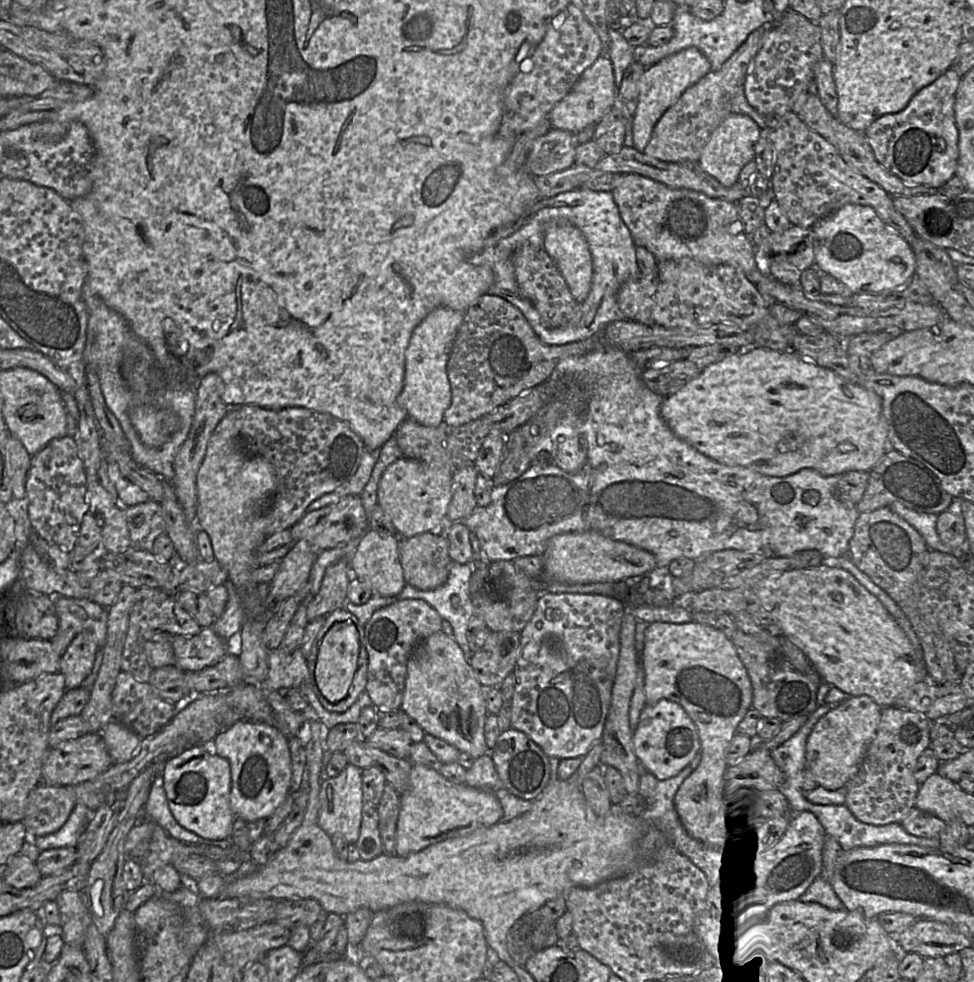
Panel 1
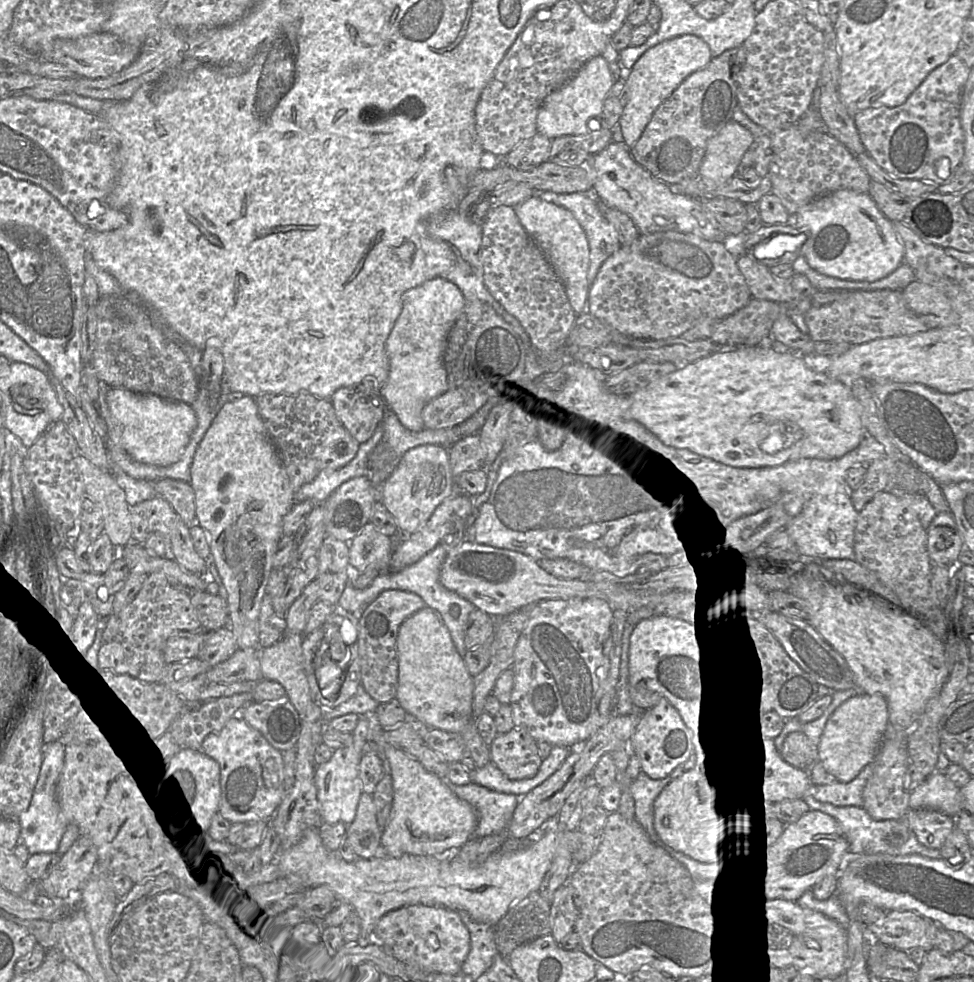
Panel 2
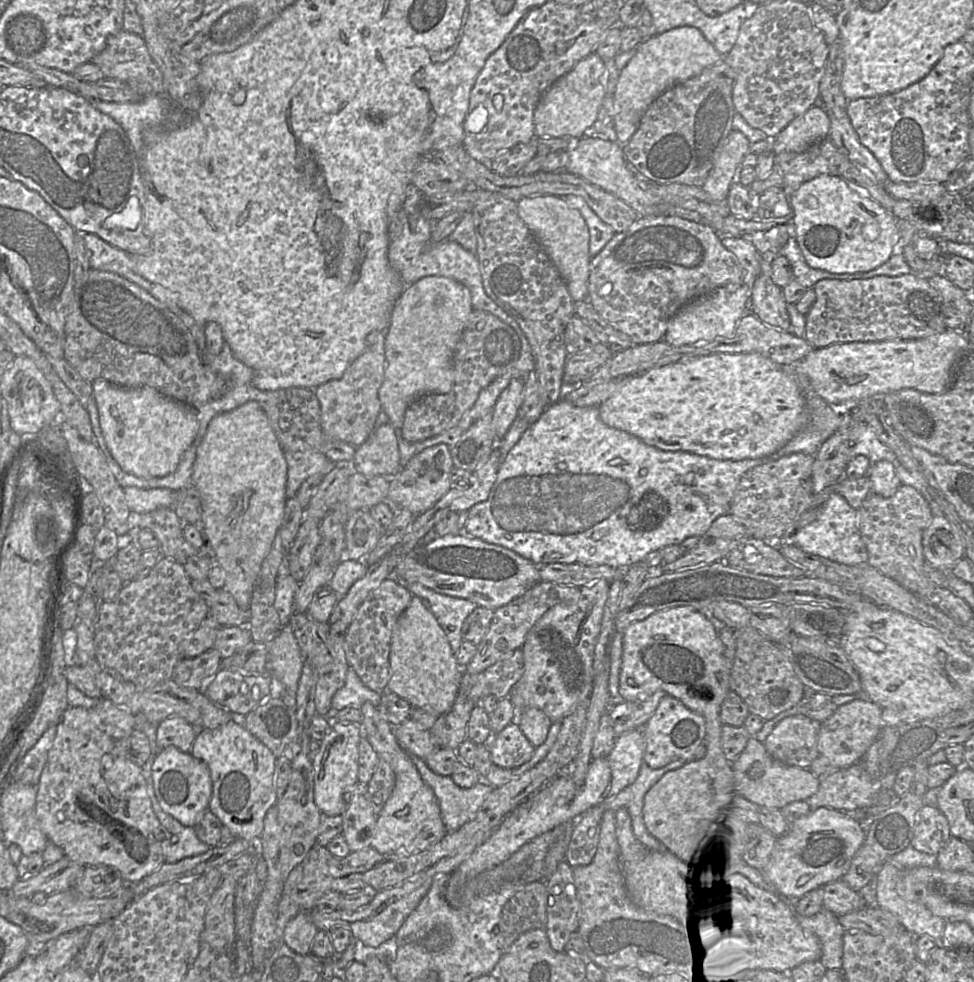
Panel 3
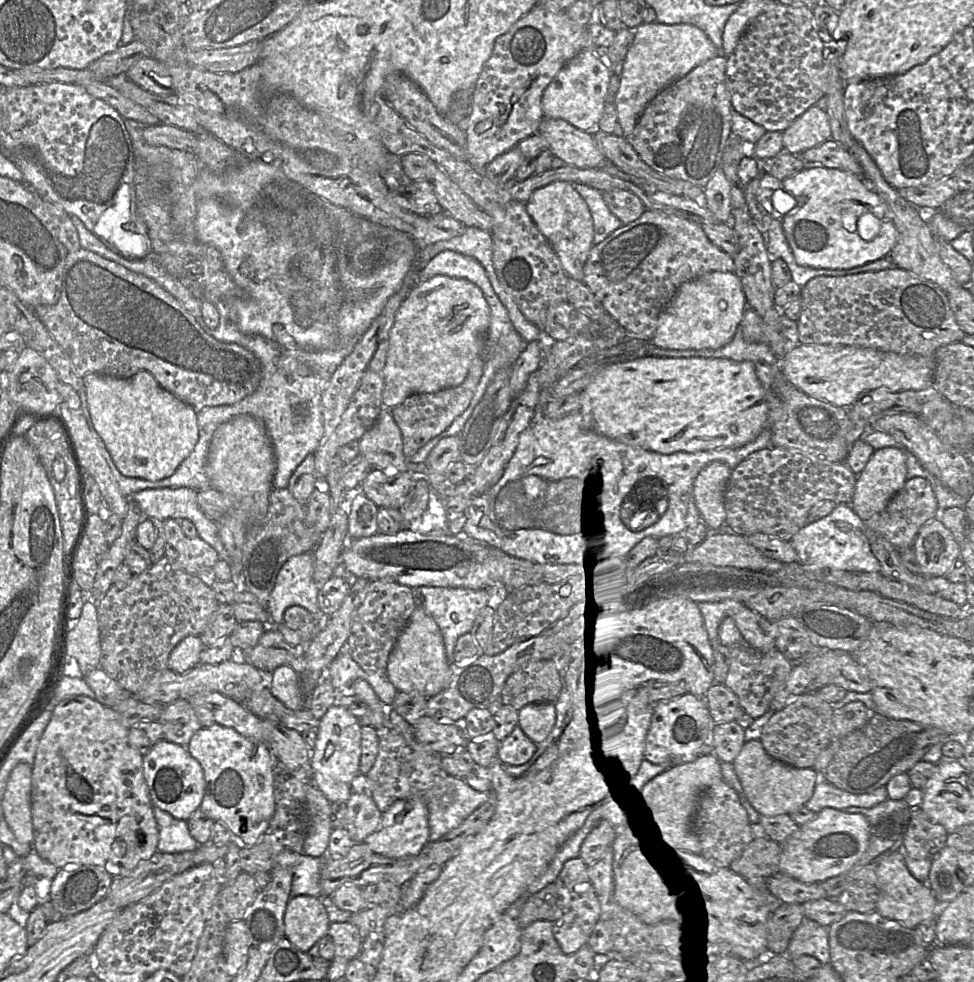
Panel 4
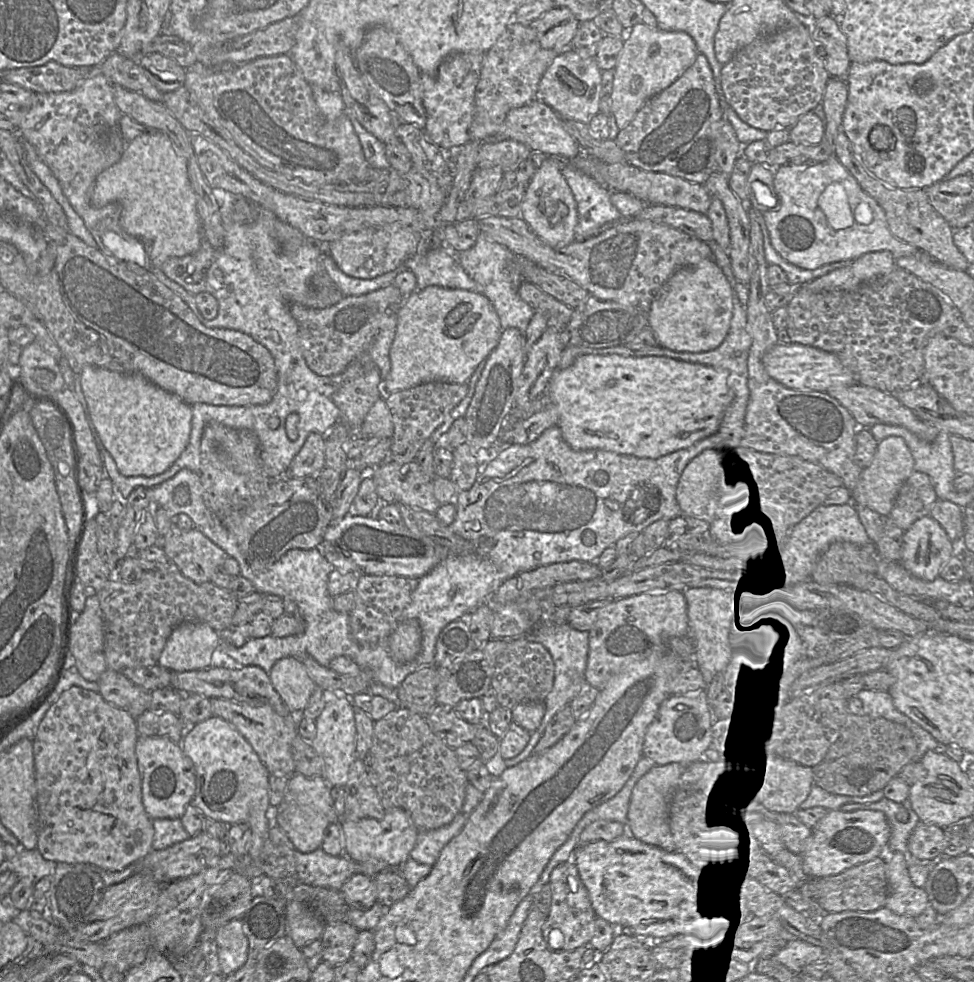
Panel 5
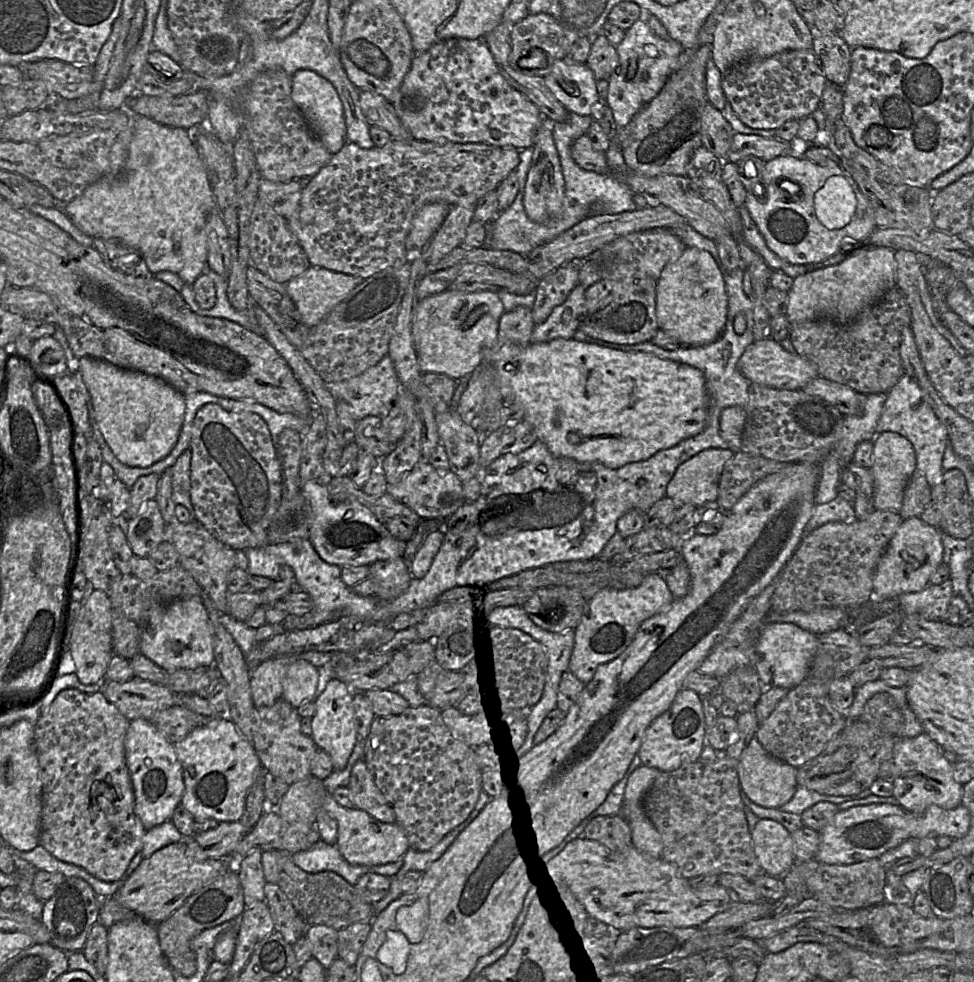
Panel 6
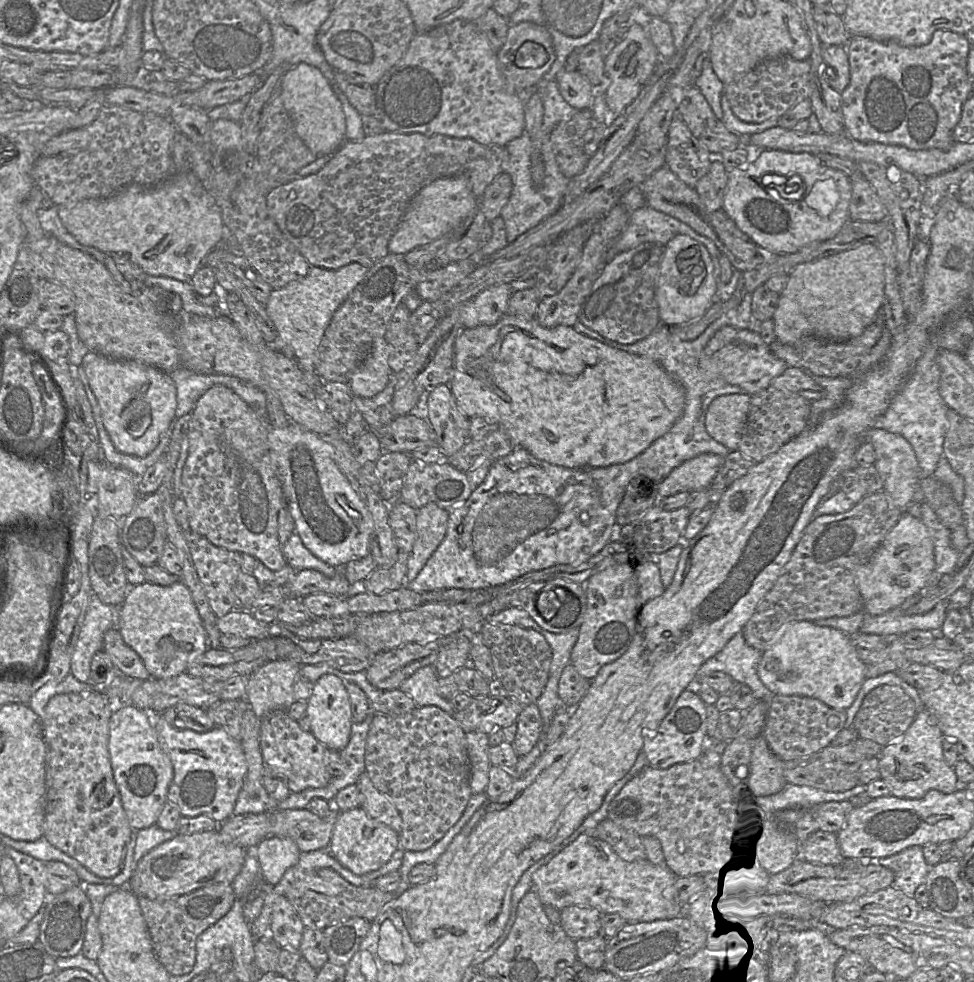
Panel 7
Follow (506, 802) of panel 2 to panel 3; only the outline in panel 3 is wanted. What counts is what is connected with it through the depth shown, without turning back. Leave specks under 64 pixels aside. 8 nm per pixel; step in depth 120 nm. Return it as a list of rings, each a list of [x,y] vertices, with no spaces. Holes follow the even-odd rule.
[[[409,754],[423,781],[433,790],[447,833],[454,832],[471,820],[494,787],[480,781],[471,788],[458,787],[450,776],[432,772],[426,762]]]

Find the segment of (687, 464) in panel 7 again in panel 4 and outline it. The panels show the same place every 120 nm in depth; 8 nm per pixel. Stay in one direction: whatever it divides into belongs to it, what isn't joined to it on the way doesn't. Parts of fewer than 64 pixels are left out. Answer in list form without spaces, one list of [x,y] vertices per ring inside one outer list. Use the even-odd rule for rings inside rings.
[[[712,461],[697,475],[693,495],[701,520],[712,532],[722,531],[726,512],[724,492],[732,469],[721,461]]]

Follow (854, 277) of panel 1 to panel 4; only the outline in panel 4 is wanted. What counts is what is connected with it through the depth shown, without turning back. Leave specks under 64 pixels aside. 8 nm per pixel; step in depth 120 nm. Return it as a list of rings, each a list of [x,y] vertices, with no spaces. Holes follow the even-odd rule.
[[[816,166],[805,168],[781,183],[782,189],[796,200],[796,206],[783,215],[781,224],[798,265],[816,269],[850,269],[890,255],[898,239],[892,213],[862,178],[851,172]]]

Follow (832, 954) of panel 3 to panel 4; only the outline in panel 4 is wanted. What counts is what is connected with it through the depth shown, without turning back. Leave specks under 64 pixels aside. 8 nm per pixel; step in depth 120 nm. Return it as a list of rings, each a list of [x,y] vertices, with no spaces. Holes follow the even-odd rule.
[[[804,918],[793,932],[786,951],[789,958],[810,955],[822,965],[830,962],[829,929],[826,926]]]

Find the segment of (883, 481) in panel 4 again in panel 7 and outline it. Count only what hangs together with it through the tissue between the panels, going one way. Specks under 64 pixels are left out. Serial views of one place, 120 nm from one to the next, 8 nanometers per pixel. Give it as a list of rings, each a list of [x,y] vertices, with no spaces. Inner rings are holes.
[[[880,428],[869,431],[868,441],[875,452],[874,466],[884,480],[883,490],[897,508],[904,510],[912,502],[921,479],[920,468],[912,446],[904,437]]]

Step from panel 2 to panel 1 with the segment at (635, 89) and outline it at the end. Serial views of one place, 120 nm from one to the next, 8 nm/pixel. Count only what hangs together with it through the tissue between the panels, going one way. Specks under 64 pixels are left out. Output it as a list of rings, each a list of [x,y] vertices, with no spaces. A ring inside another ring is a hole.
[[[695,47],[684,49],[676,54],[663,58],[658,63],[646,68],[639,80],[638,104],[632,120],[633,147],[637,151],[644,151],[655,125],[666,110],[679,100],[687,88],[696,84],[710,71],[710,62]]]

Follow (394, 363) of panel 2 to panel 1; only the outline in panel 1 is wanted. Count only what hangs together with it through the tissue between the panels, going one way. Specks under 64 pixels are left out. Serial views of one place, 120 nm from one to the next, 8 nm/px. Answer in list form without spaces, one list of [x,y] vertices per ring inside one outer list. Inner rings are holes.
[[[438,307],[423,319],[411,335],[405,351],[404,384],[397,403],[406,411],[408,418],[422,425],[436,427],[444,423],[443,415],[451,404],[452,396],[447,363],[463,318],[462,311]]]

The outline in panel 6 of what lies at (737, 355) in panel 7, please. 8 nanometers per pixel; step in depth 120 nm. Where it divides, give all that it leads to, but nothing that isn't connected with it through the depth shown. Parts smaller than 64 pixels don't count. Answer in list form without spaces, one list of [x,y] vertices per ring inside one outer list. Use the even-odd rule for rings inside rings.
[[[771,338],[752,342],[740,357],[738,368],[750,383],[774,389],[801,390],[809,381],[818,377],[817,369],[809,360],[786,351]]]

